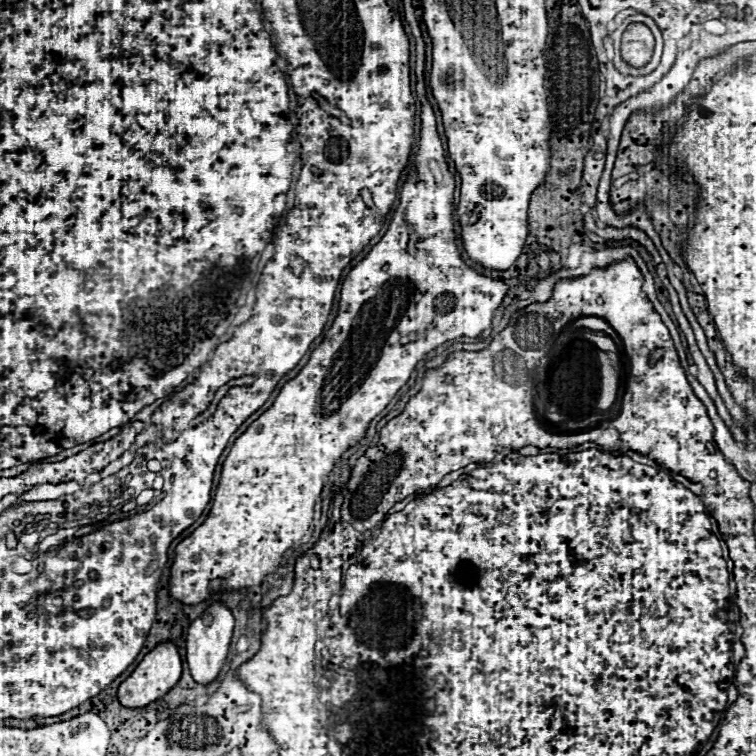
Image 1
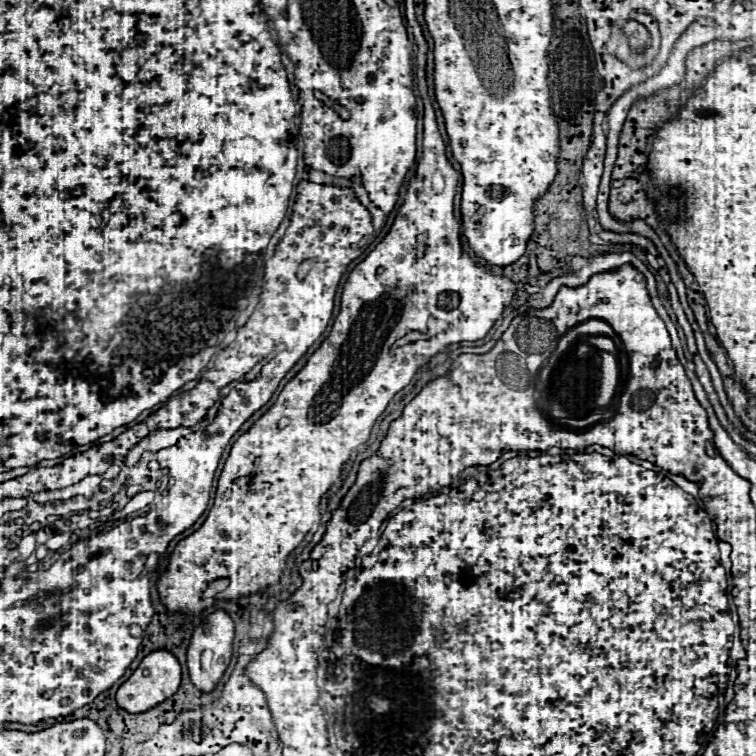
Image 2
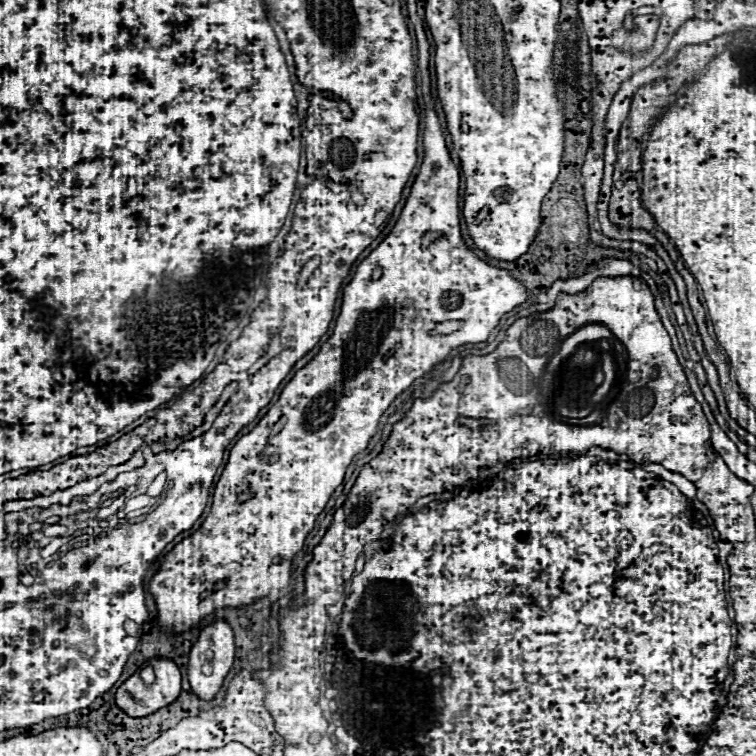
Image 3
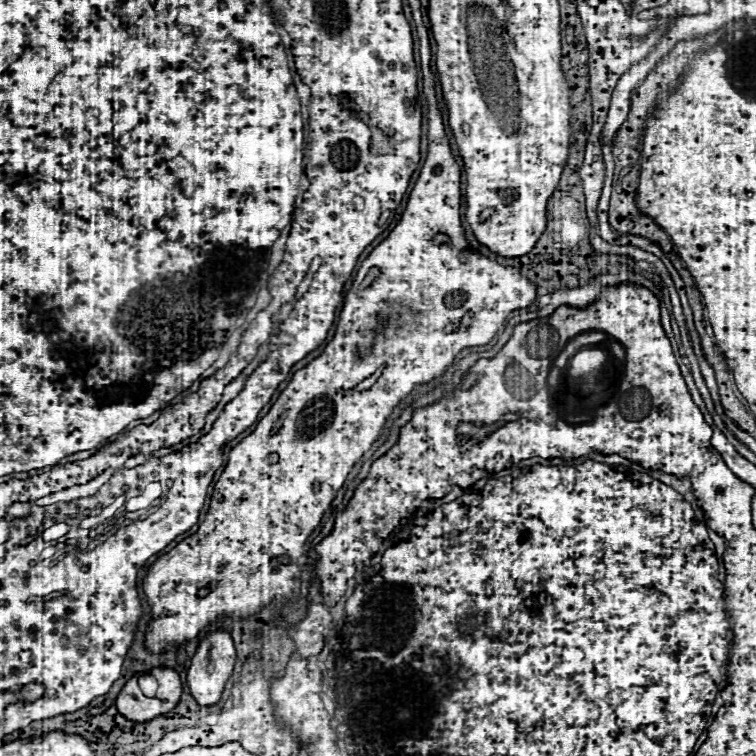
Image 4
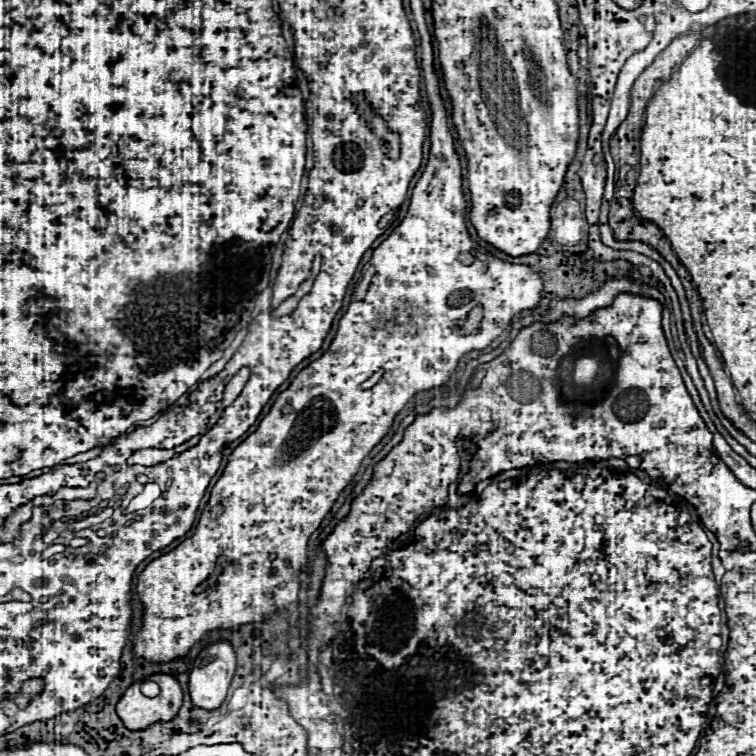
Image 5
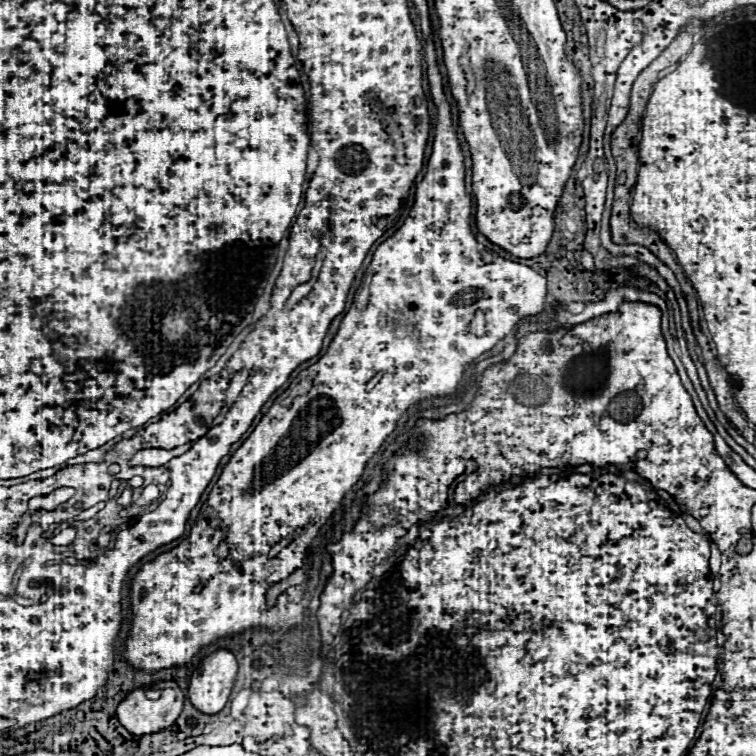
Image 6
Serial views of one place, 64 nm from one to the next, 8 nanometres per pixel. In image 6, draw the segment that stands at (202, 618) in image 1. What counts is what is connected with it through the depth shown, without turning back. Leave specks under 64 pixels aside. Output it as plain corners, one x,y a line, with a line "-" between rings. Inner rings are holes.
216,650
202,658
190,678
188,698
204,714
220,712
232,692
236,680
236,658
230,650

